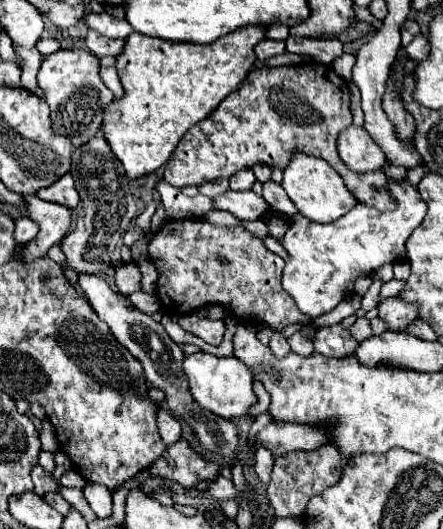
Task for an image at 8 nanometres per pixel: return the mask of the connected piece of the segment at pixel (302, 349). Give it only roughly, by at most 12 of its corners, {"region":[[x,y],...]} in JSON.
{"region":[[301,333],[291,335],[291,351],[309,357],[313,343]]}

